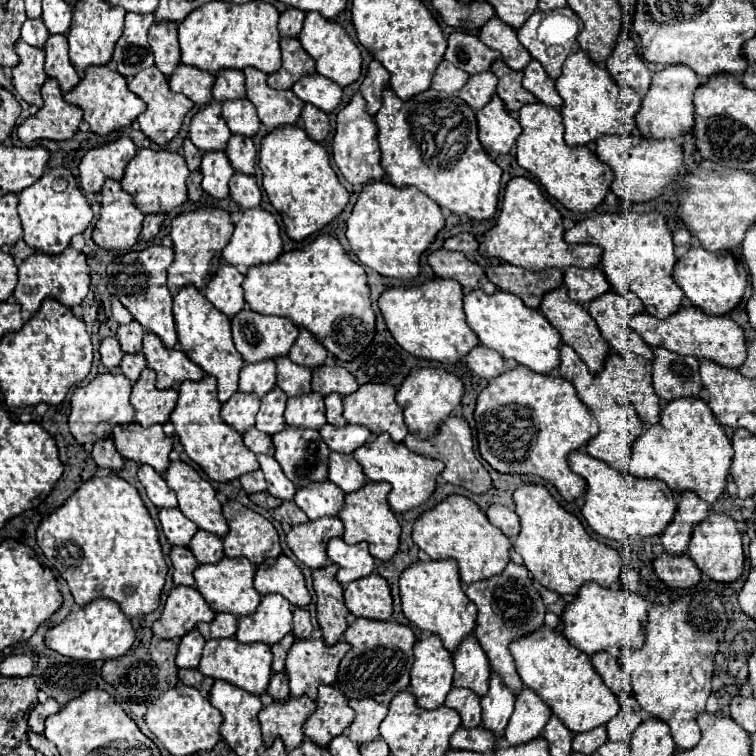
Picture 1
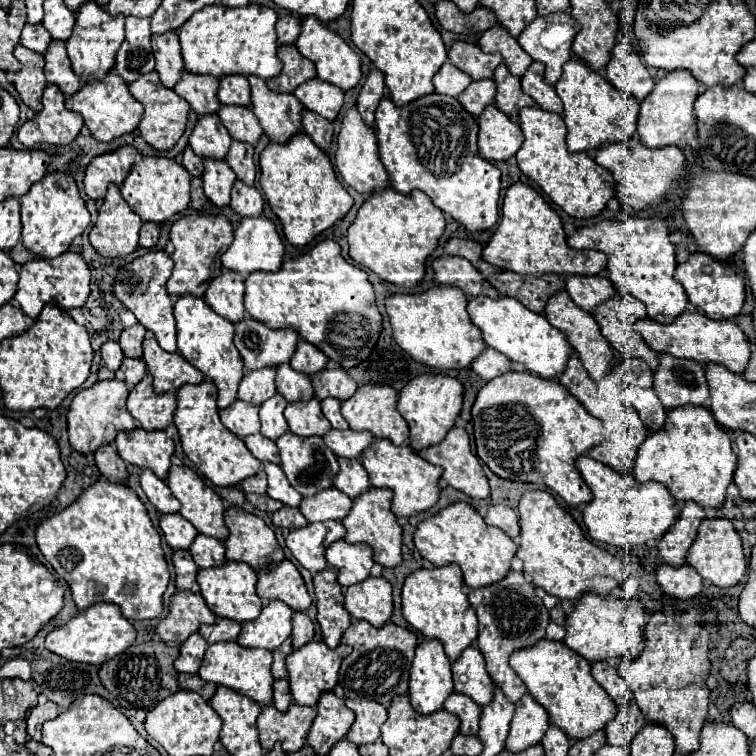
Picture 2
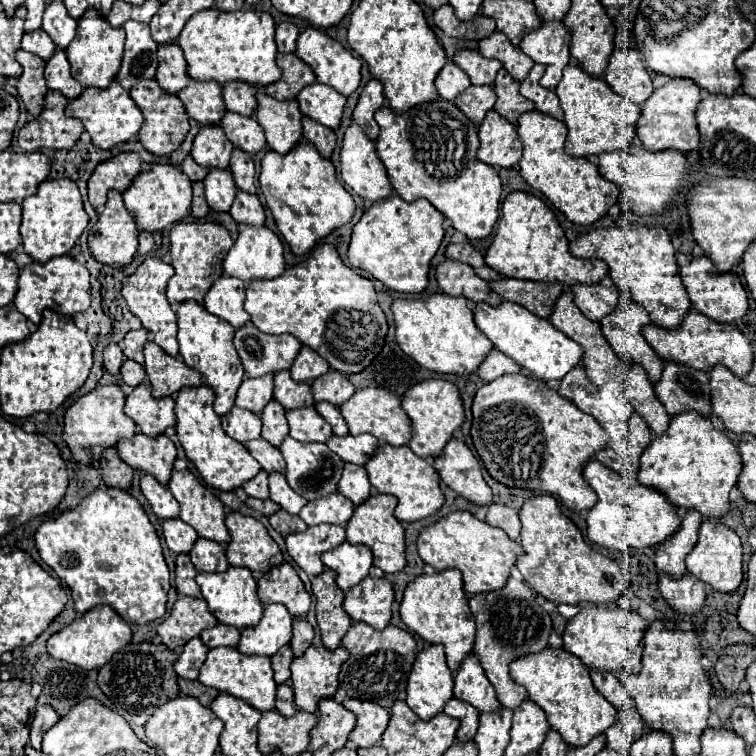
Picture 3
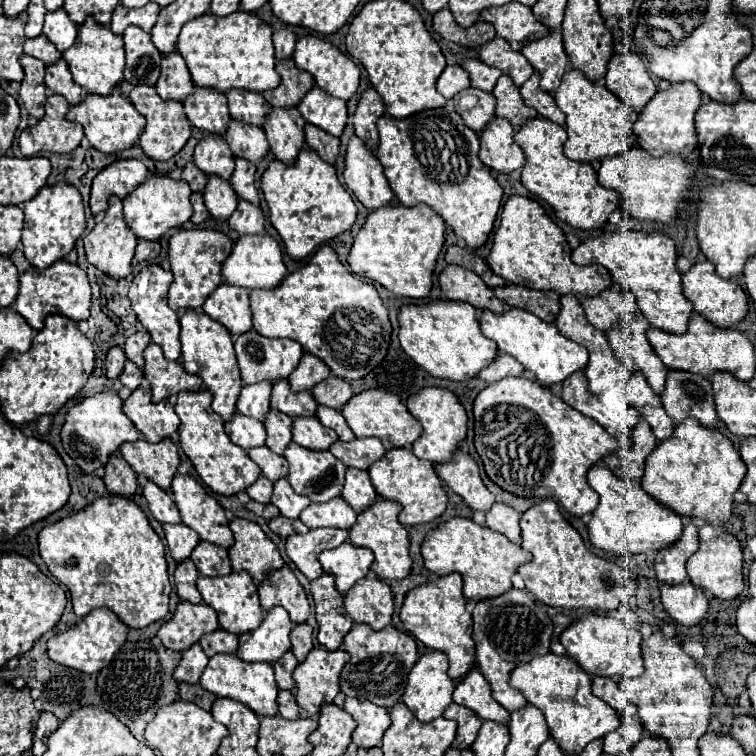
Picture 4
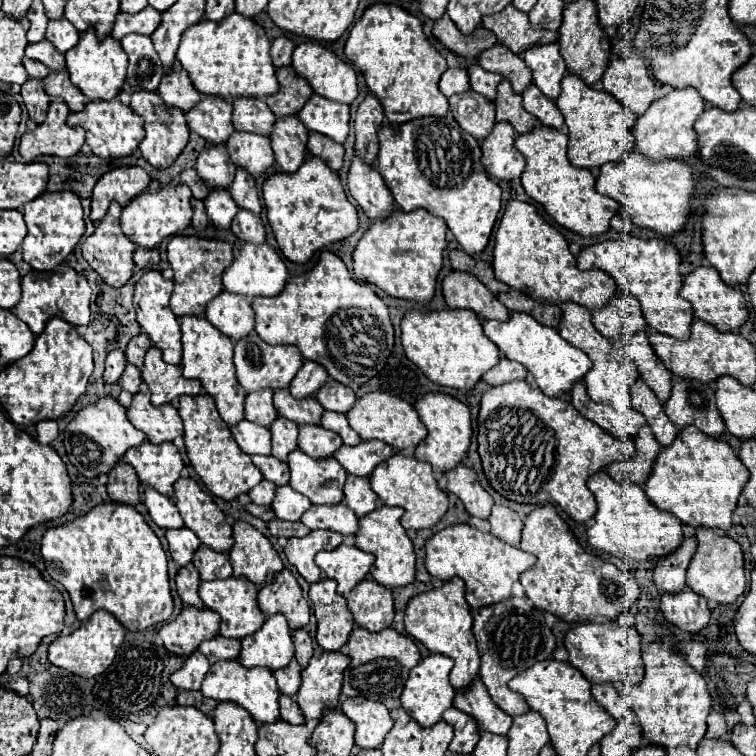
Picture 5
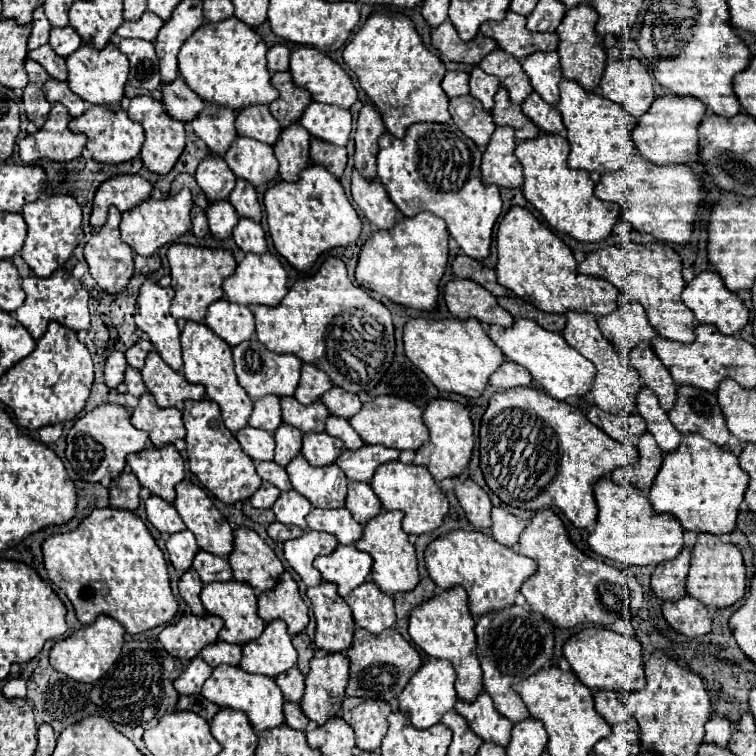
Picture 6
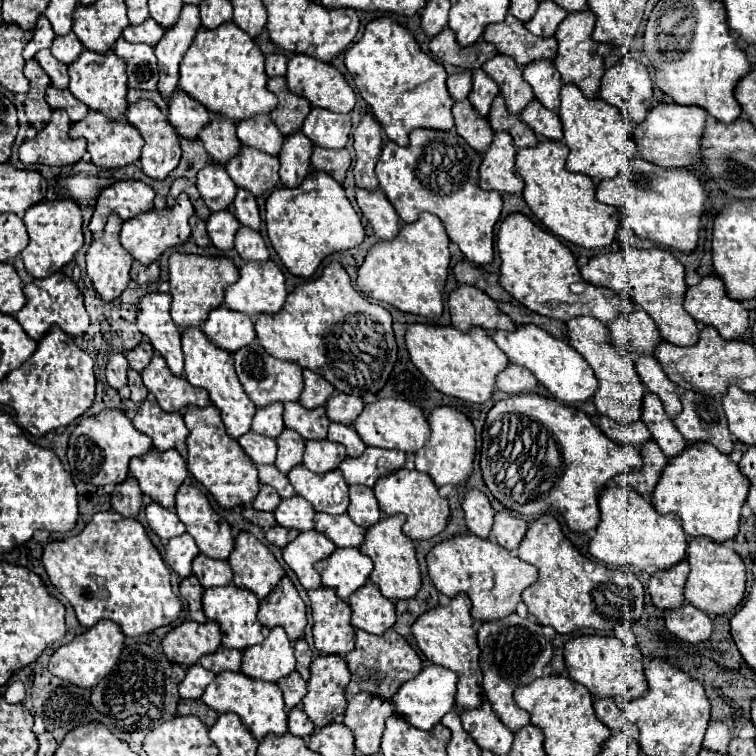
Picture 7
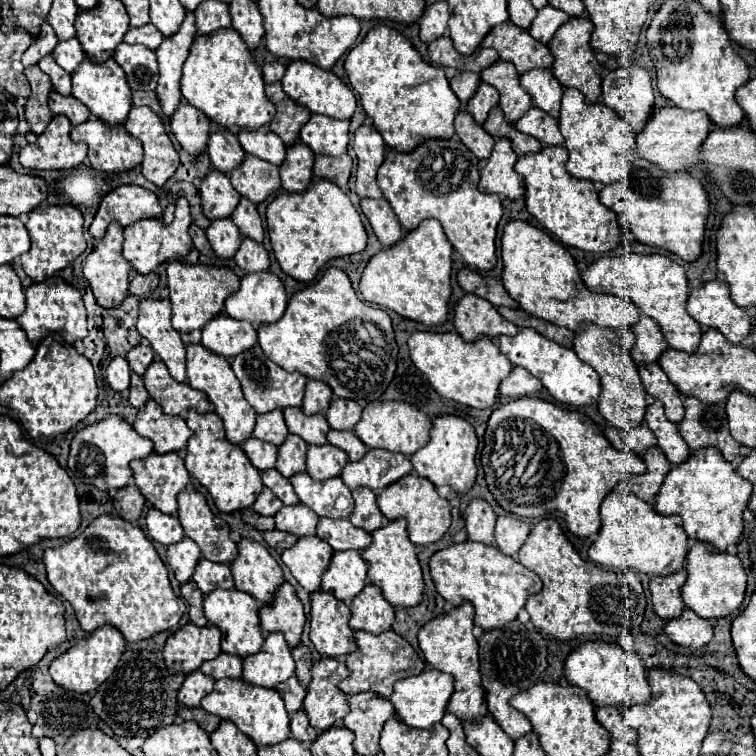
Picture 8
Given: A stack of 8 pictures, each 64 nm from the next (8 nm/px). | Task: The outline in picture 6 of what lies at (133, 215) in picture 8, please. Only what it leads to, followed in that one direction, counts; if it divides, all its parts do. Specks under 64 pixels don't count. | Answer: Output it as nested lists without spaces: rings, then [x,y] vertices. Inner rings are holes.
[[[116,176],[106,180],[96,196],[94,196],[94,210],[90,216],[90,226],[94,230],[106,224],[108,208],[116,206],[120,212],[130,212],[152,194],[152,186],[142,176]]]

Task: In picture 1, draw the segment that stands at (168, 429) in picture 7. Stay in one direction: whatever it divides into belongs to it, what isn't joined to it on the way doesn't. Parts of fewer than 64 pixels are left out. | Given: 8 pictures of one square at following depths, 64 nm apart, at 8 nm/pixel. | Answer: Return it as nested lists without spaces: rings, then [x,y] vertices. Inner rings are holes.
[[[146,368],[140,374],[140,380],[132,386],[130,396],[130,404],[136,412],[136,422],[146,428],[152,424],[166,424],[178,400],[176,390],[156,390],[154,382],[156,374]]]

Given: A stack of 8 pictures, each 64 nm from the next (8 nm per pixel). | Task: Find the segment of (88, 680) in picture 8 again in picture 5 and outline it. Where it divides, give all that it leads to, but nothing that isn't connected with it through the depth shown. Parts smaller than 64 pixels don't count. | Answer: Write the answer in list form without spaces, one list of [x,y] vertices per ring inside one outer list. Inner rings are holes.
[[[98,610],[92,614],[92,618],[88,622],[82,622],[78,630],[74,630],[68,636],[58,636],[50,648],[48,648],[48,658],[54,666],[64,668],[76,676],[84,676],[84,678],[94,678],[98,674],[102,674],[116,658],[118,648],[124,642],[124,634],[126,628],[106,610]]]

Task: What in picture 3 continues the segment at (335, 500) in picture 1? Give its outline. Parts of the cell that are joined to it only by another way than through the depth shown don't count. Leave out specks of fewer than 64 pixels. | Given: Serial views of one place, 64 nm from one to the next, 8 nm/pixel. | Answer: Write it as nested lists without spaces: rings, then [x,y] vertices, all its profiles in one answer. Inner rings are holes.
[[[334,492],[332,496],[308,502],[300,510],[298,516],[308,526],[318,526],[318,524],[340,524],[340,526],[346,526],[348,520],[352,518],[352,514],[354,514],[354,504],[348,498],[344,498],[342,494]]]

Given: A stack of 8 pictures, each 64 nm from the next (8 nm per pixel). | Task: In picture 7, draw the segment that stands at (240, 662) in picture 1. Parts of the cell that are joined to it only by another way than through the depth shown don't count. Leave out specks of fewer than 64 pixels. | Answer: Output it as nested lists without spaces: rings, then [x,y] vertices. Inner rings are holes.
[[[220,672],[214,678],[214,682],[206,688],[202,702],[218,714],[238,714],[242,724],[252,732],[252,736],[258,742],[264,740],[264,736],[268,734],[282,736],[284,732],[288,732],[288,714],[280,688],[276,684],[268,684],[262,680],[248,680],[248,676],[244,676],[242,672]]]

